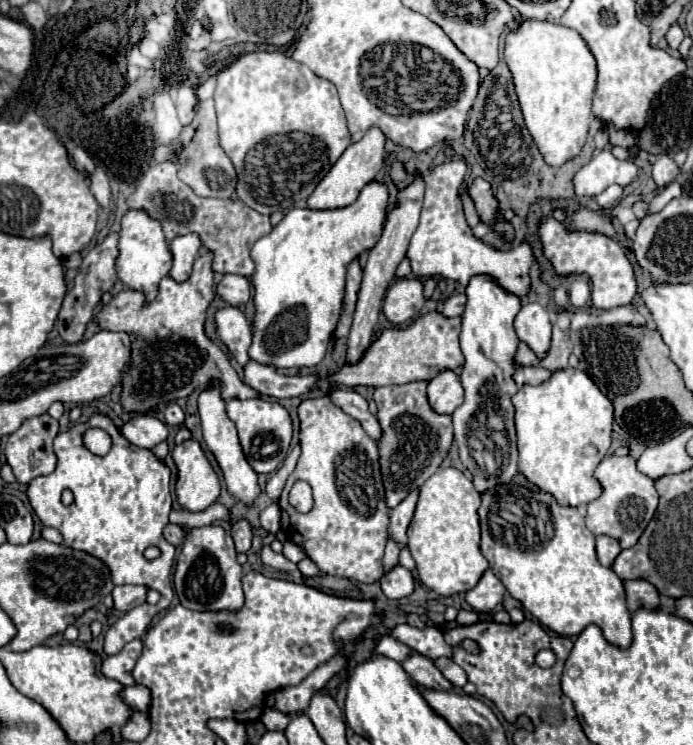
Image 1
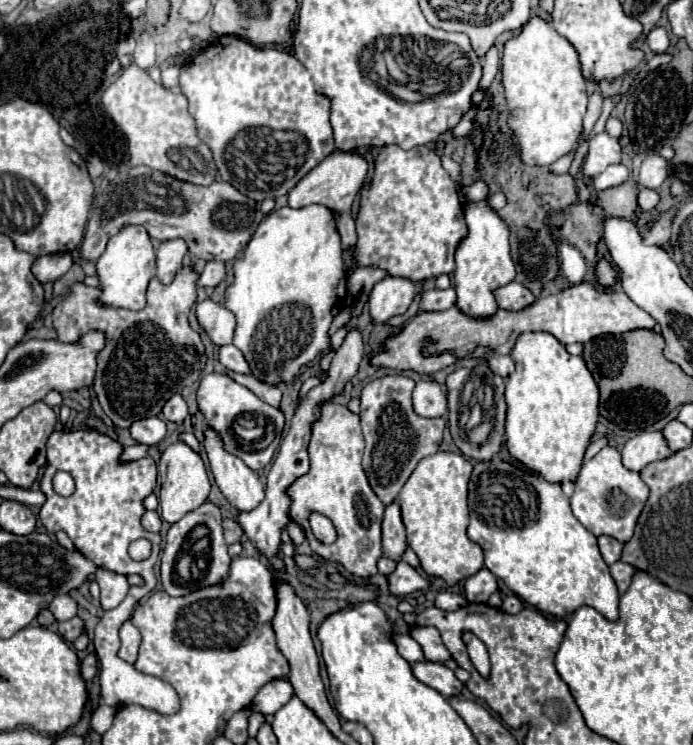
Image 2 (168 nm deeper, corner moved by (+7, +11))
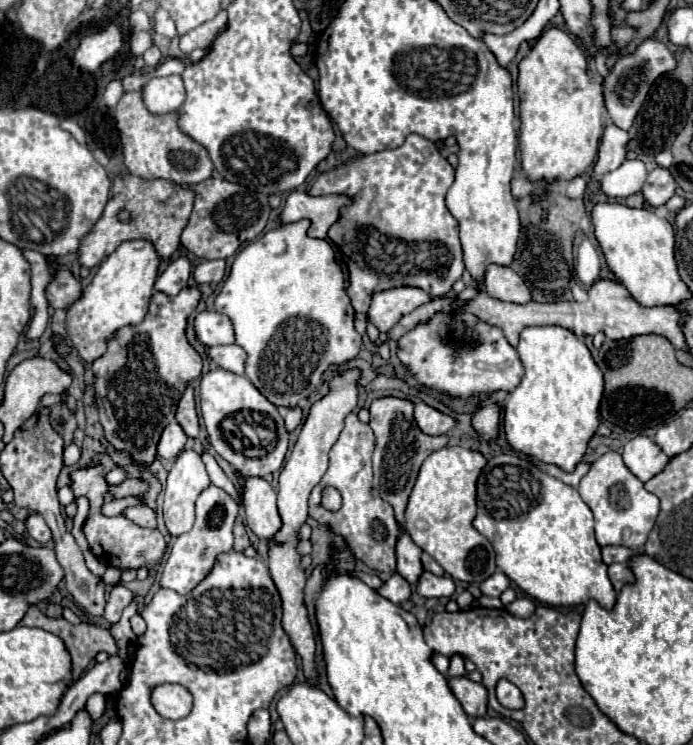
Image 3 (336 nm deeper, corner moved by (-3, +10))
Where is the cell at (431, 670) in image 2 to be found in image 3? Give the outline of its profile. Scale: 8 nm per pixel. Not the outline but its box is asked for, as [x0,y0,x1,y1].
[448,677,488,719]

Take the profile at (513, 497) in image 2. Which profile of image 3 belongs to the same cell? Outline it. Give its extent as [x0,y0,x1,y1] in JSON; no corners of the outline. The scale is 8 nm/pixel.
[474,453,616,609]

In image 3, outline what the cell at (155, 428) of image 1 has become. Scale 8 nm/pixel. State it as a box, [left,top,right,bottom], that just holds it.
[158,421,188,459]

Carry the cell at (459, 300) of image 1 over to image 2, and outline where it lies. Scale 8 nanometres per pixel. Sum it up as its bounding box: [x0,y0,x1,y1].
[422,288,456,310]

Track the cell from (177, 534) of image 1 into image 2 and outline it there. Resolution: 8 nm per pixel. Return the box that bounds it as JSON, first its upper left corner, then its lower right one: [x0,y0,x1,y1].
[142,510,162,532]

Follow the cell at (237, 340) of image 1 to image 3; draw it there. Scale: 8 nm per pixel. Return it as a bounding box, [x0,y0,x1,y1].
[194,311,234,347]

